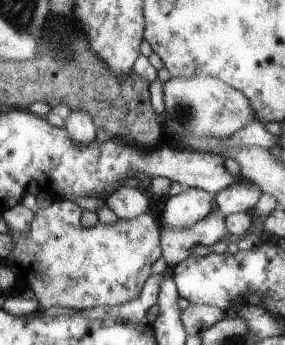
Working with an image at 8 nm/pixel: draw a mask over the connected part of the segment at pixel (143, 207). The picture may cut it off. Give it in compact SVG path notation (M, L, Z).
M120 187L104 199L104 203L119 219L131 220L149 211L151 203L146 189Z

